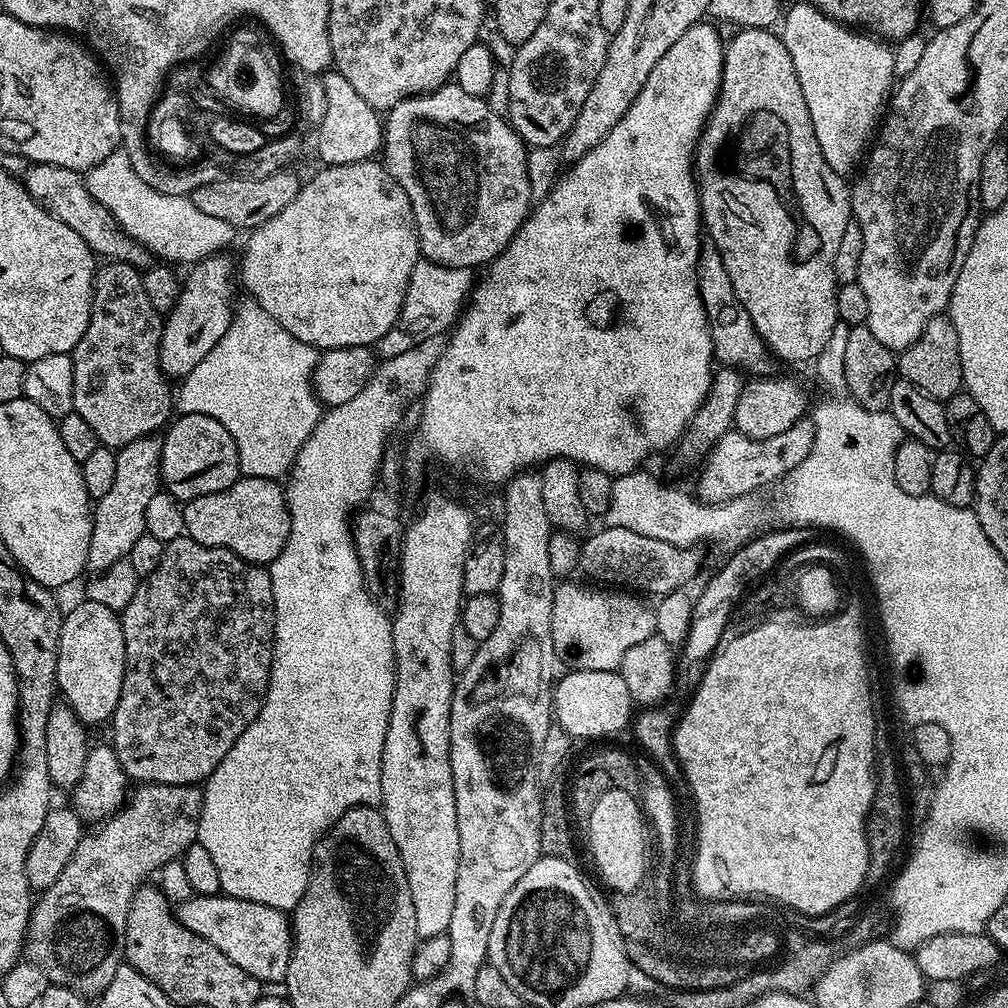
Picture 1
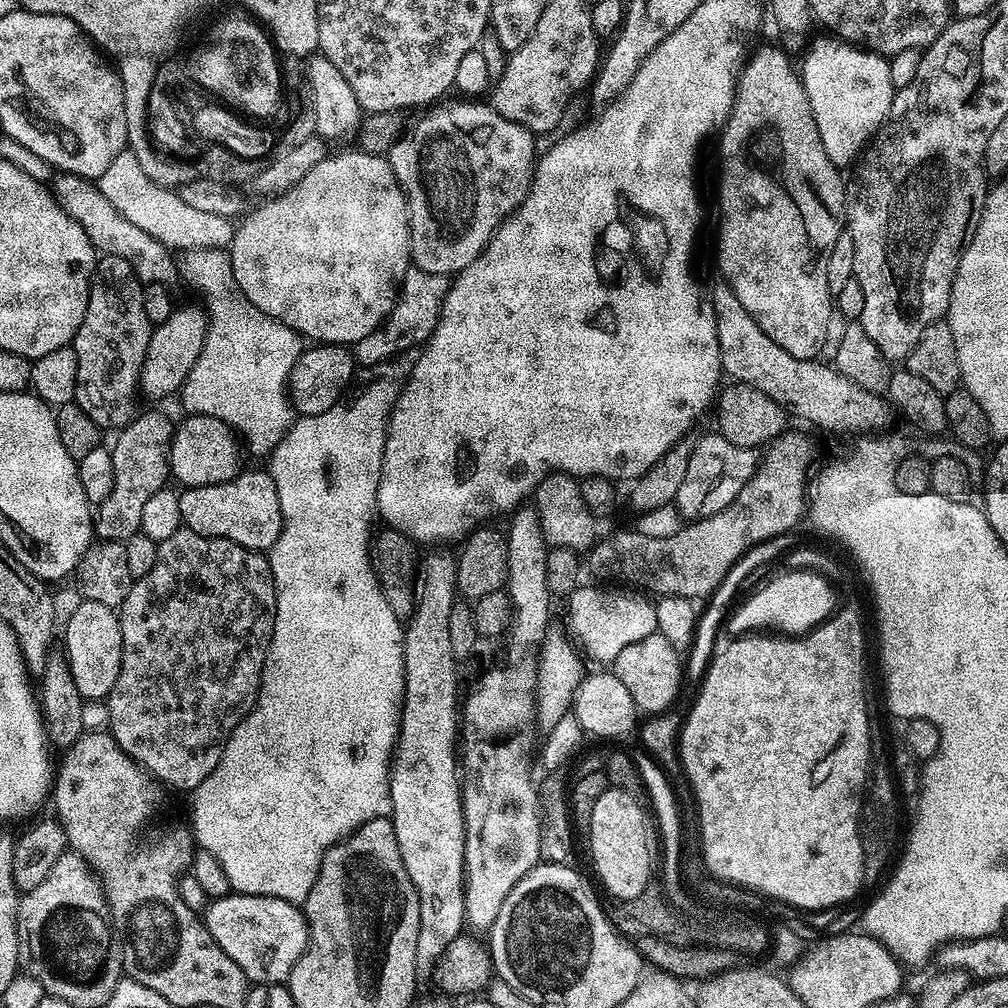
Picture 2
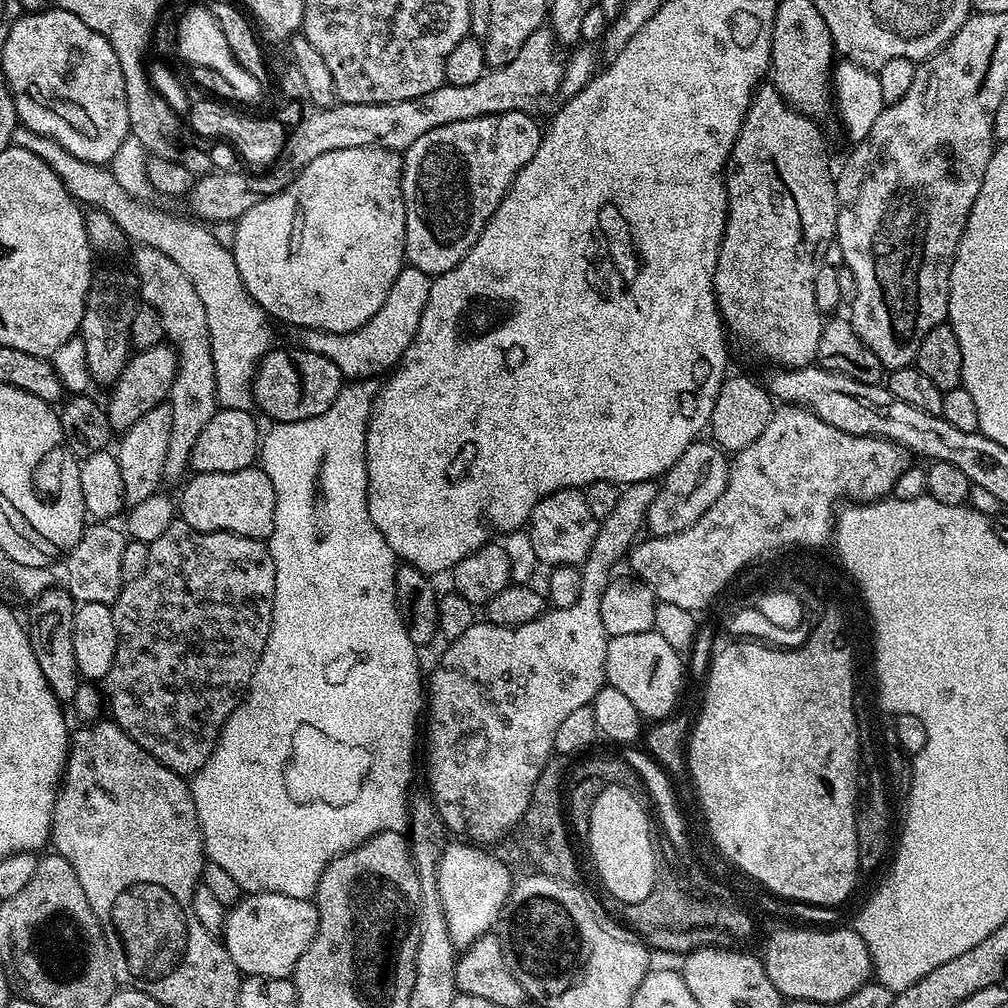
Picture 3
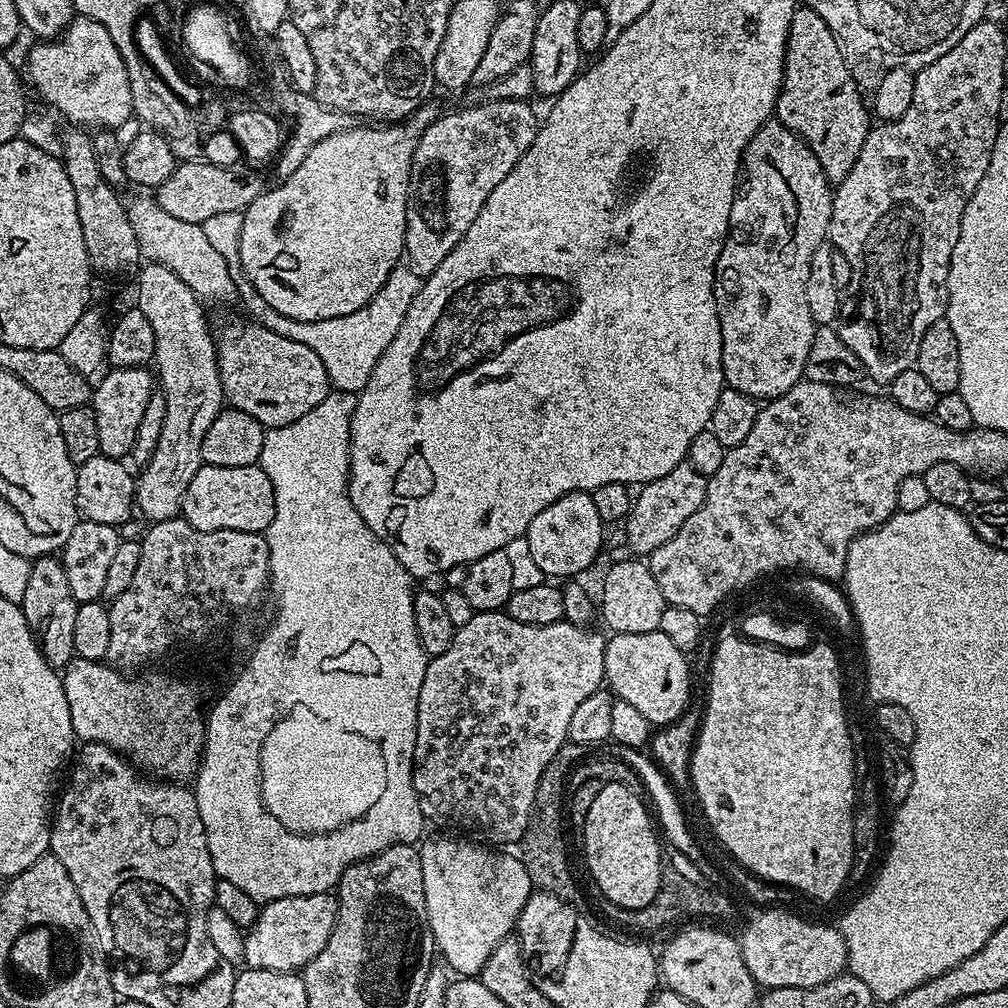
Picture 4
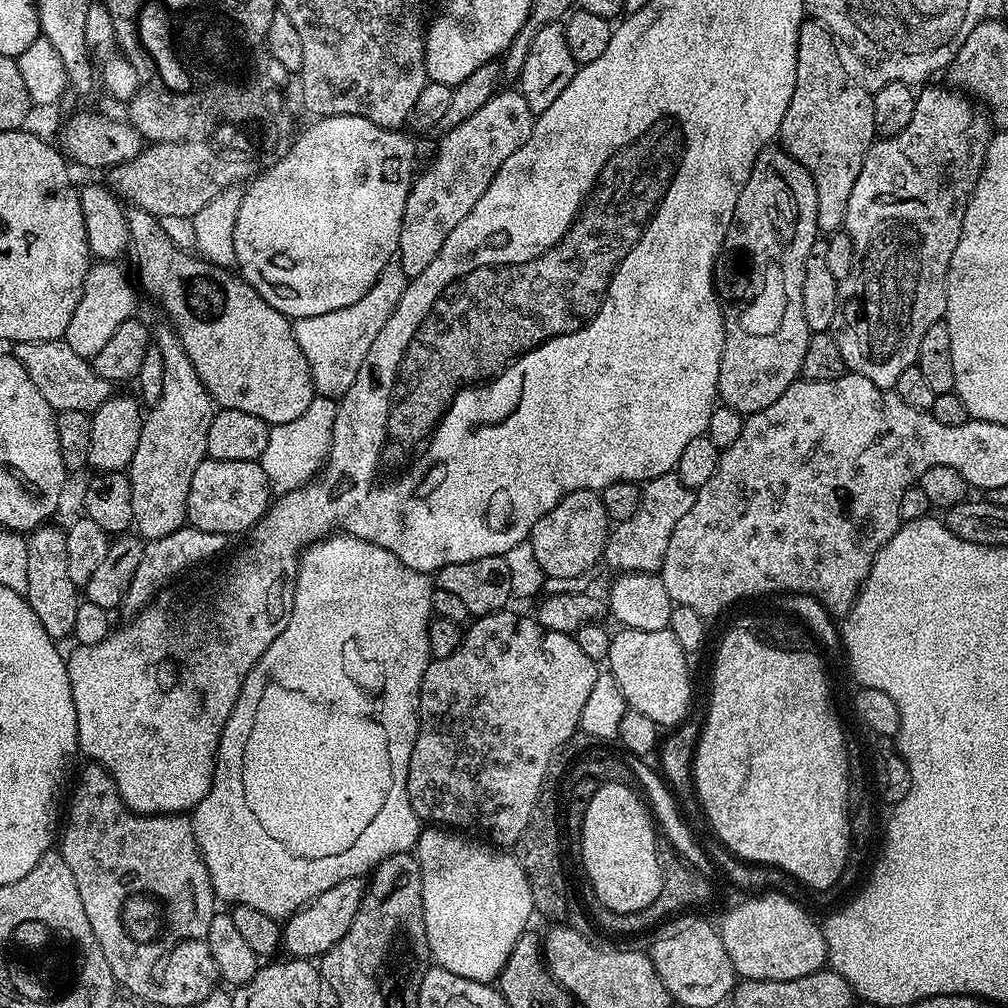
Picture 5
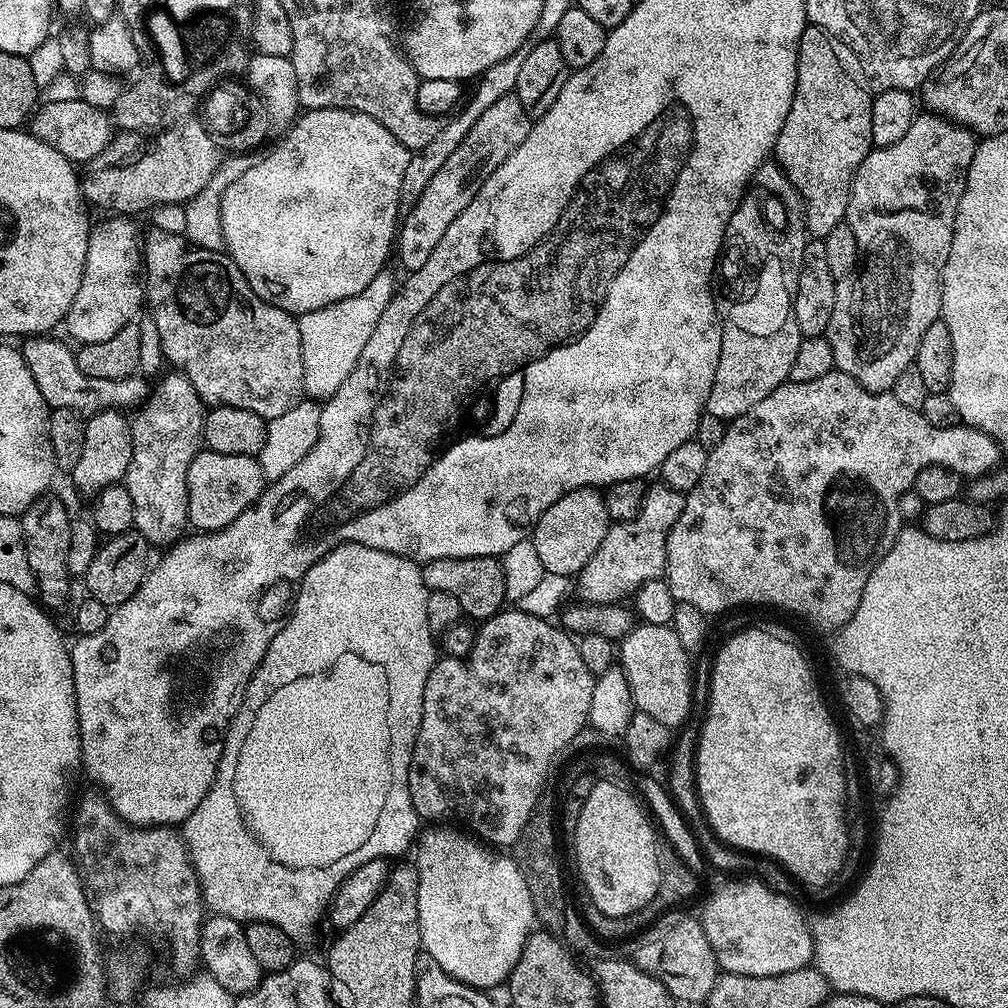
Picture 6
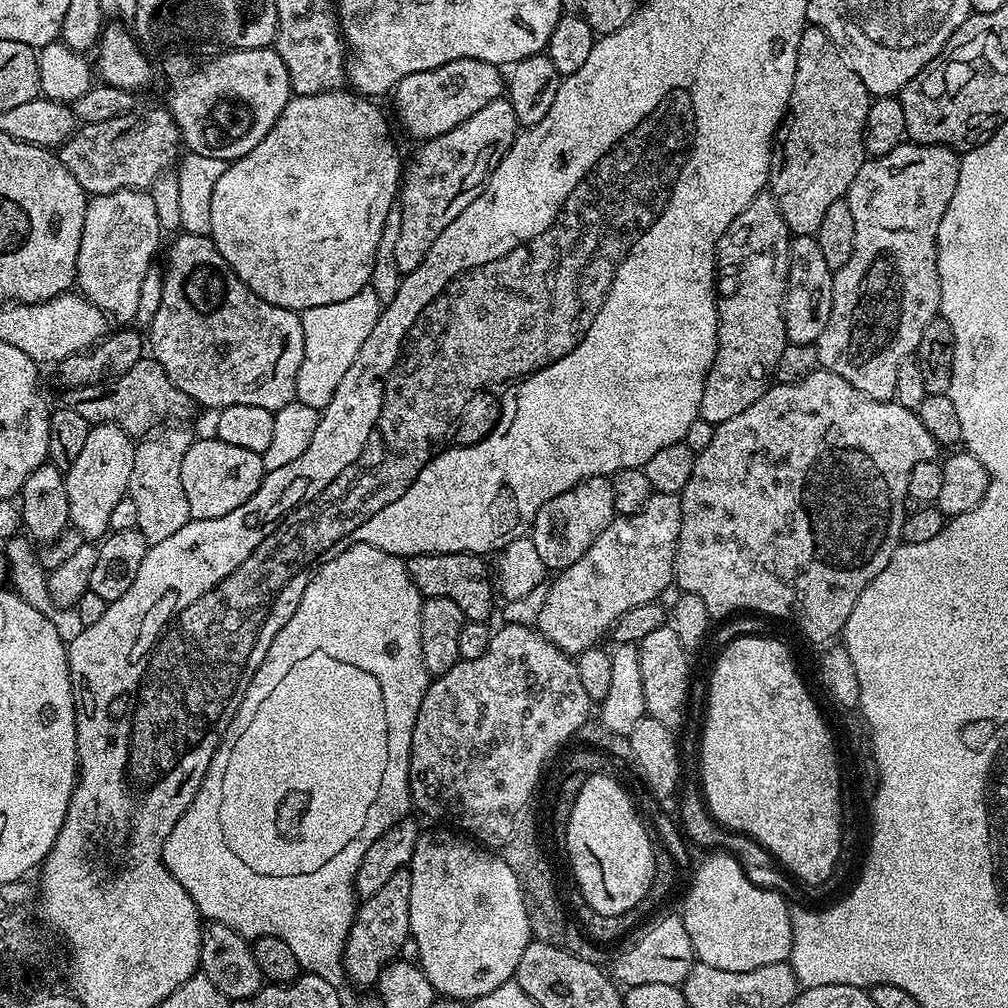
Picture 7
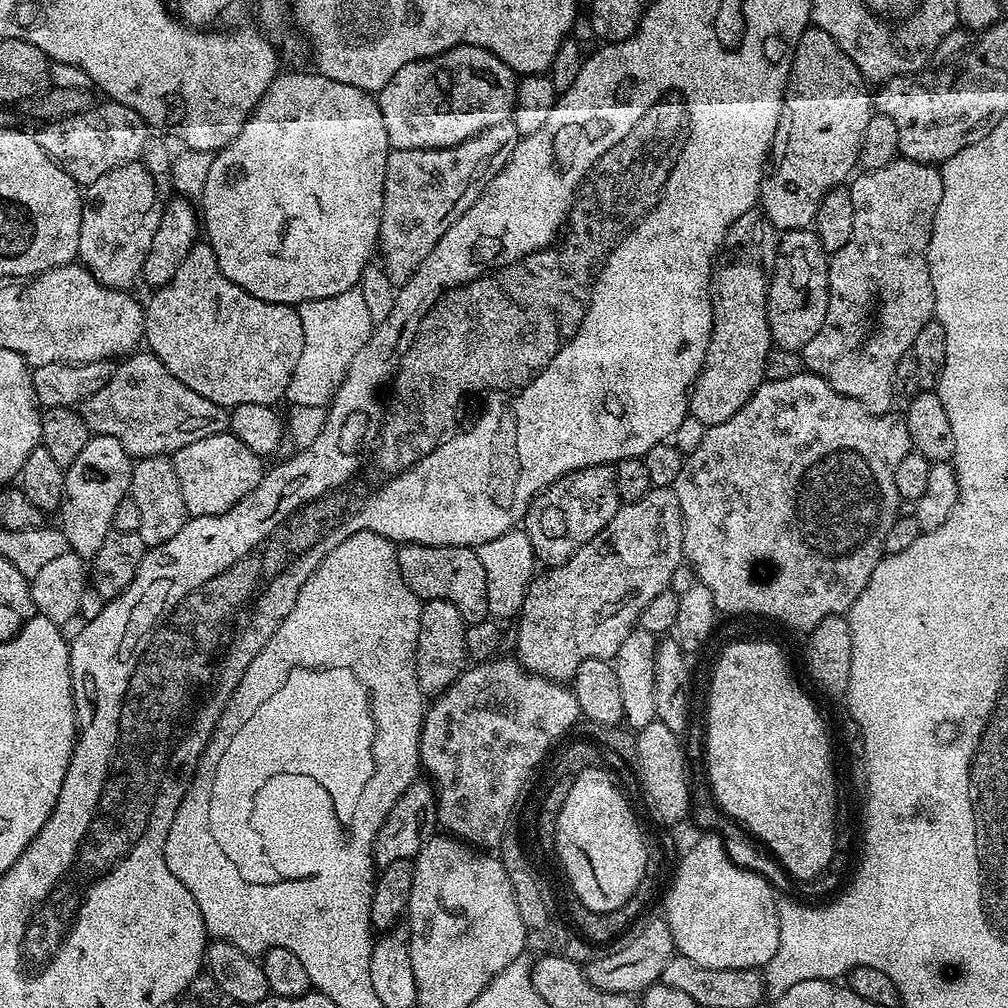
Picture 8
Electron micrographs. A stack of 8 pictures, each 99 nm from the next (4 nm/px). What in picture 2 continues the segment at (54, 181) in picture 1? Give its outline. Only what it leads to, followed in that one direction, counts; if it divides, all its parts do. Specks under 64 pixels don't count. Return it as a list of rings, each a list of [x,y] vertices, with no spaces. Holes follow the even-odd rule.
[[[57,175],[54,195],[61,206],[72,218],[86,230],[86,238],[90,238],[92,247],[103,250],[107,255],[126,258],[132,264],[132,269],[138,278],[145,282],[169,282],[177,279],[178,260],[173,249],[167,248],[158,238],[146,234],[146,230],[134,226],[130,218],[126,218],[112,203],[101,194],[99,187],[93,181],[82,176]]]

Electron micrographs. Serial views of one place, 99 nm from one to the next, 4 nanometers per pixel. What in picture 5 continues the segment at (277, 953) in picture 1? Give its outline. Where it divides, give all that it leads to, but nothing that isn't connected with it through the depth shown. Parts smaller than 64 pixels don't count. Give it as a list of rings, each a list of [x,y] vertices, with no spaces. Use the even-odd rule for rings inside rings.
[[[351,876],[338,886],[330,886],[318,898],[299,908],[282,924],[282,948],[292,958],[319,958],[329,952],[334,945],[350,930],[350,922],[354,922],[354,914],[358,914],[358,906],[364,897],[366,884],[361,877]]]

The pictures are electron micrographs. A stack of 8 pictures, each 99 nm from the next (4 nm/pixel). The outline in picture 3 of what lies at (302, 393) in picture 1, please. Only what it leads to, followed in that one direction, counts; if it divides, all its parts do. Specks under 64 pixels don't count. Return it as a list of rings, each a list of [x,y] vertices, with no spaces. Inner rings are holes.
[[[67,154],[56,155],[60,156],[44,156],[46,166],[58,174],[62,186],[66,186],[77,202],[104,210],[133,245],[162,250],[162,254],[172,259],[186,273],[186,278],[190,278],[206,309],[206,326],[210,330],[210,350],[214,358],[216,403],[220,408],[251,409],[254,404],[252,378],[256,374],[256,365],[274,347],[274,324],[264,308],[258,306],[258,302],[254,302],[246,290],[231,247],[218,242],[211,227],[195,219],[183,220],[180,216],[171,216],[160,208],[151,208],[141,197],[131,196],[122,186],[118,186],[111,167],[91,164]]]

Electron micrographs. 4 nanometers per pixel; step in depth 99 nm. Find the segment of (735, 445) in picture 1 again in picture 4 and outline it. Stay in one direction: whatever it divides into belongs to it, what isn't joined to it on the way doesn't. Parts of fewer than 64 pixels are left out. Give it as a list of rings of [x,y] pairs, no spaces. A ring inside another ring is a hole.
[[[688,462],[674,466],[674,470],[670,470],[670,474],[664,475],[663,478],[643,485],[635,493],[632,510],[626,521],[628,544],[636,551],[633,553],[651,554],[658,550],[658,546],[666,546],[666,542],[670,542],[670,538],[674,538],[674,534],[682,530],[686,518],[690,518],[690,514],[694,514],[694,510],[702,506],[707,488],[708,477],[700,474]]]

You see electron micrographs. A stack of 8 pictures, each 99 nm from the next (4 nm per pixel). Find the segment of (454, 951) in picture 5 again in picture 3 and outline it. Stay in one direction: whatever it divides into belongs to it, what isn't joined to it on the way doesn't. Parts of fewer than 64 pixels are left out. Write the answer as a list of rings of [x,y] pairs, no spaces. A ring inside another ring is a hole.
[[[452,842],[456,844],[445,843],[443,845],[440,854],[440,868],[436,871],[436,885],[438,886],[438,894],[440,895],[440,901],[442,902],[442,910],[444,911],[444,917],[446,918],[446,926],[450,930],[450,938],[456,943],[457,949],[463,950],[468,947],[469,944],[473,944],[479,936],[484,935],[486,932],[493,931],[494,925],[499,921],[503,911],[504,905],[508,903],[508,895],[512,892],[512,886],[514,883],[514,875],[504,864],[499,864],[494,857],[491,856],[491,851],[485,850],[483,847],[477,846],[471,842]]]

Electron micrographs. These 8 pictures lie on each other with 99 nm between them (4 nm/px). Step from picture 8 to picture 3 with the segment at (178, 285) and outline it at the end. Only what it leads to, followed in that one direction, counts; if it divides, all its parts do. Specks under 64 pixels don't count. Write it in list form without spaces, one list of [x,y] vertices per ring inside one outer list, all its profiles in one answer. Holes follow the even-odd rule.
[[[273,347],[256,365],[256,374],[252,378],[254,404],[269,416],[269,421],[289,424],[326,414],[340,393],[342,377],[330,358],[322,358],[322,354],[313,352],[295,351]]]

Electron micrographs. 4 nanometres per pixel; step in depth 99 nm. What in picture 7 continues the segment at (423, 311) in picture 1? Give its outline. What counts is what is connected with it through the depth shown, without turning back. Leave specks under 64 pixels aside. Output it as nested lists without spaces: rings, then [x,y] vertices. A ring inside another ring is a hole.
[[[366,287],[354,294],[354,298],[330,302],[330,306],[305,308],[300,312],[304,357],[296,375],[296,400],[299,403],[317,410],[323,410],[327,406],[330,398],[334,398],[334,390],[338,390],[338,382],[342,382],[346,370],[350,370],[350,362],[358,358],[362,342],[370,338],[370,330],[374,330],[381,311],[380,299],[371,287]]]

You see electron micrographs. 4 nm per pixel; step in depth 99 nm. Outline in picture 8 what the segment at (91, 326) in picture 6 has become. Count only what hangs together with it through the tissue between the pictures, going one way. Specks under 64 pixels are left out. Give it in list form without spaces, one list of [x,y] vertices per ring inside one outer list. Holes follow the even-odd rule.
[[[143,163],[123,164],[110,170],[102,178],[98,178],[90,186],[92,200],[96,205],[85,206],[82,210],[82,226],[78,234],[78,260],[87,268],[99,284],[108,288],[121,290],[131,289],[131,284],[143,273],[146,254],[150,250],[150,242],[154,242],[154,230],[158,230],[162,200],[159,200],[158,189],[150,170]]]

